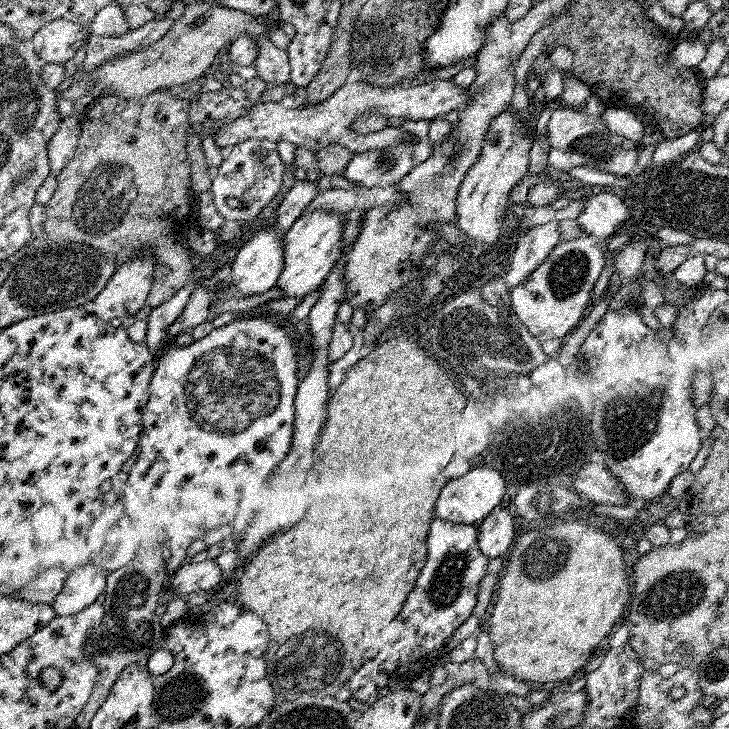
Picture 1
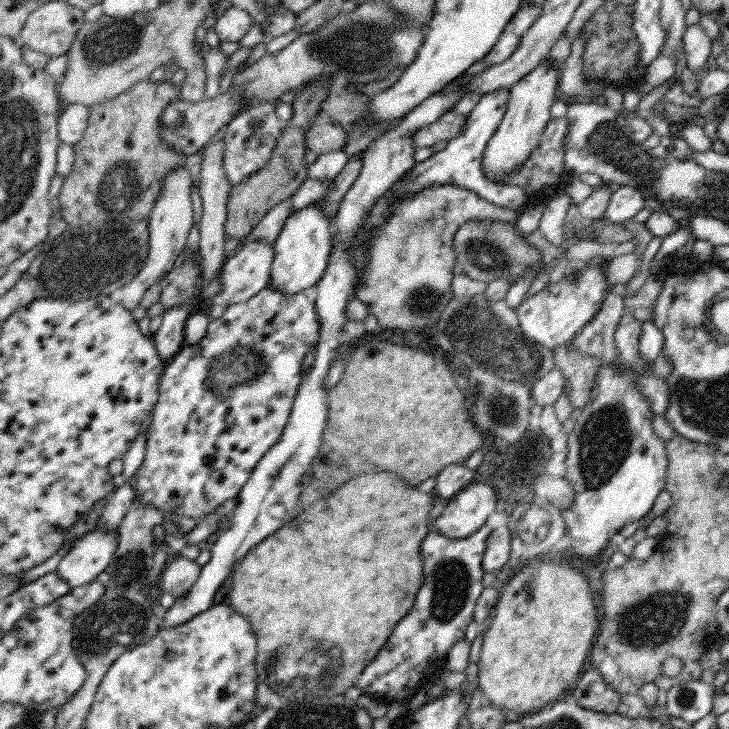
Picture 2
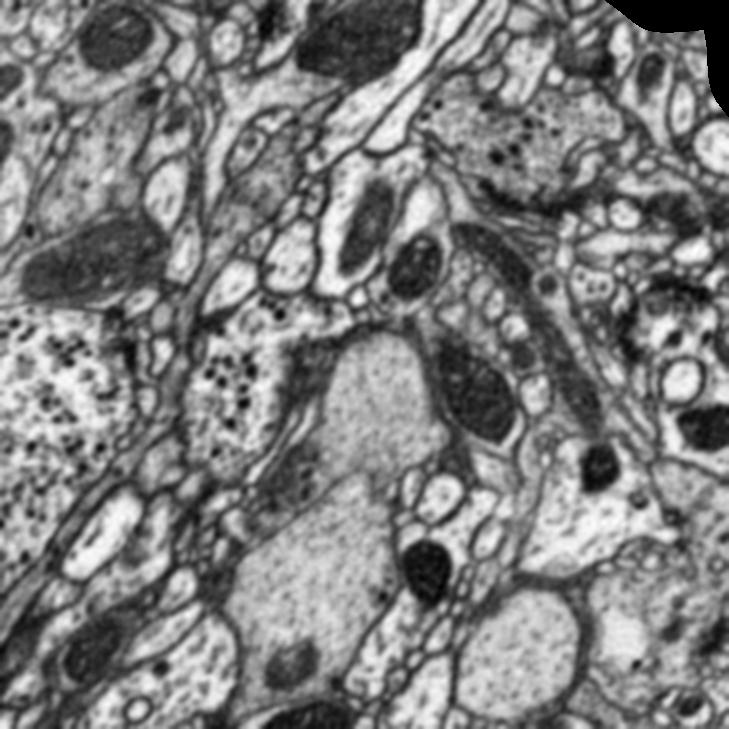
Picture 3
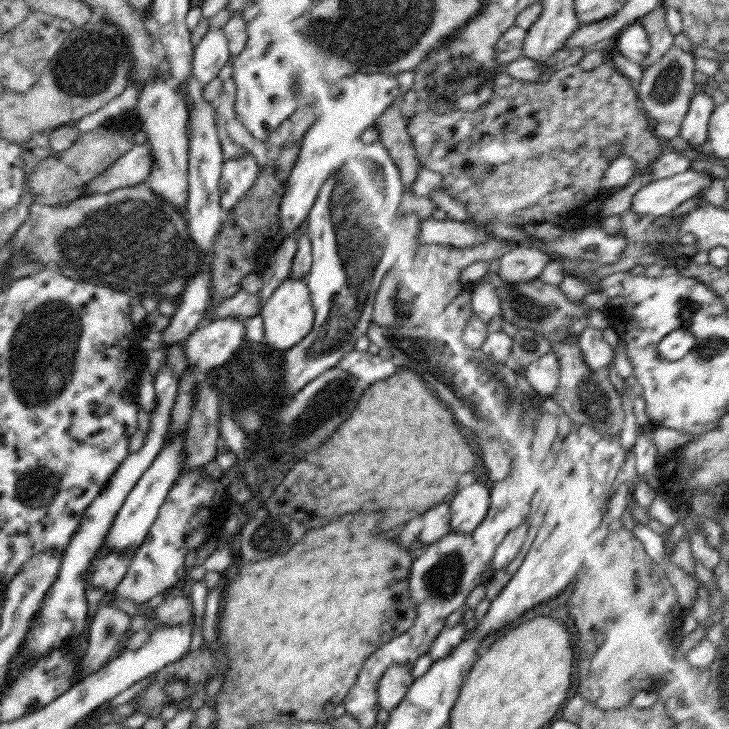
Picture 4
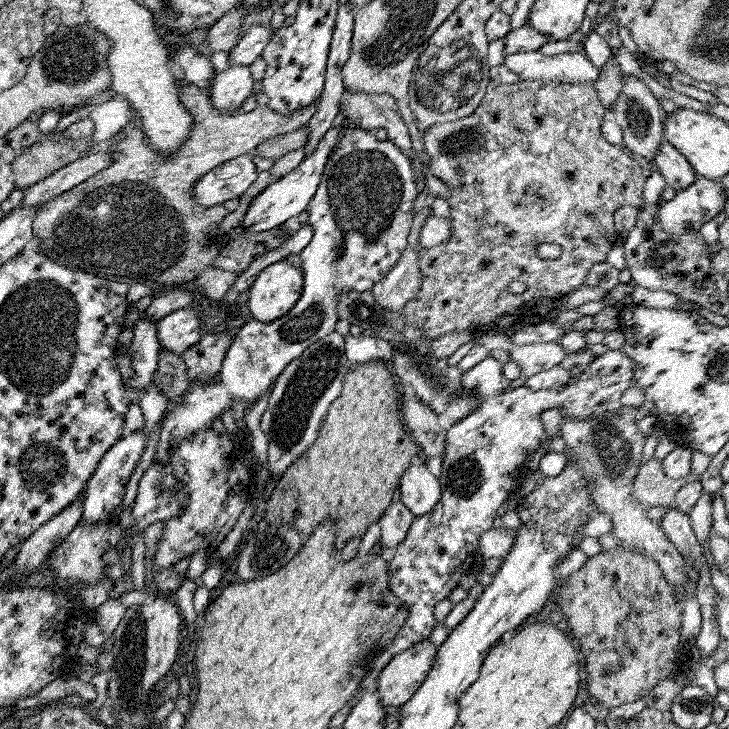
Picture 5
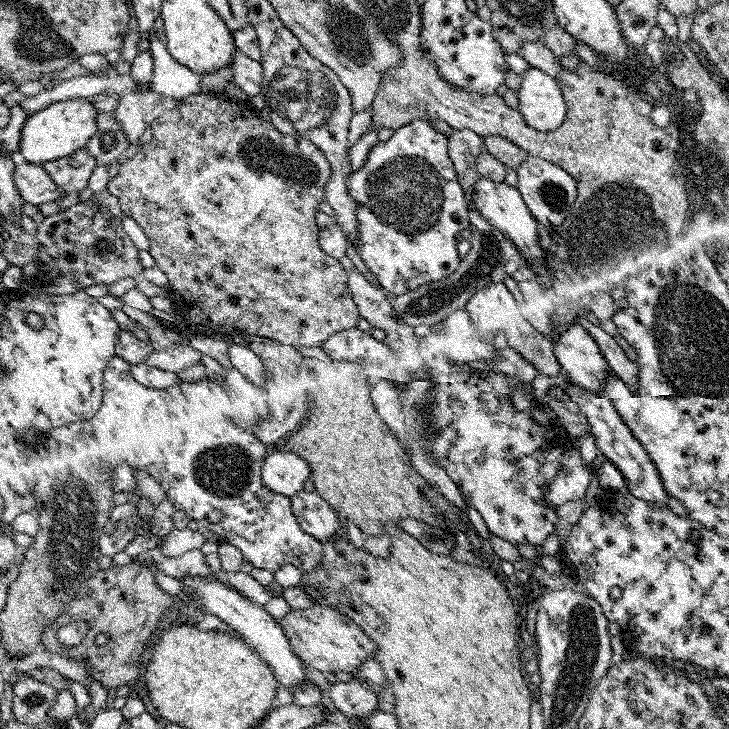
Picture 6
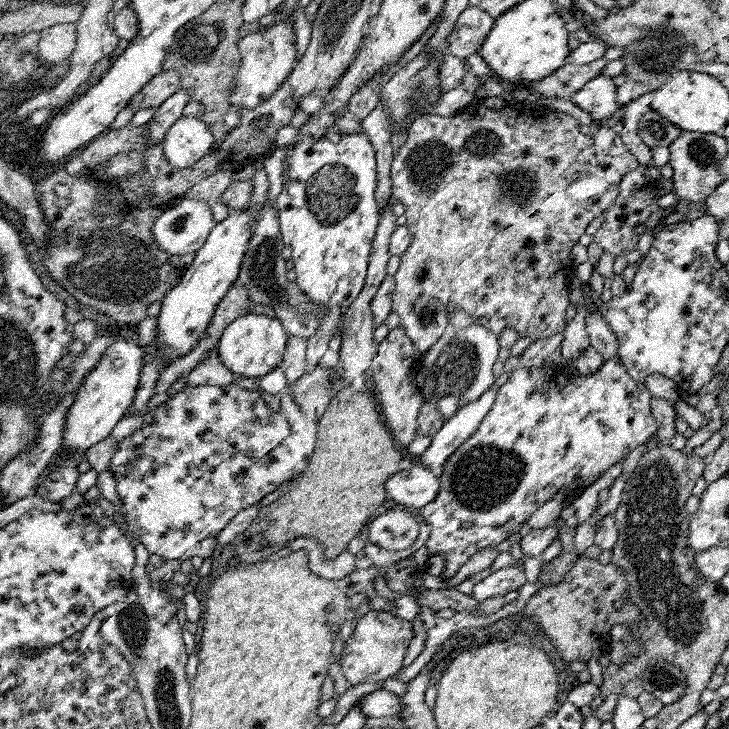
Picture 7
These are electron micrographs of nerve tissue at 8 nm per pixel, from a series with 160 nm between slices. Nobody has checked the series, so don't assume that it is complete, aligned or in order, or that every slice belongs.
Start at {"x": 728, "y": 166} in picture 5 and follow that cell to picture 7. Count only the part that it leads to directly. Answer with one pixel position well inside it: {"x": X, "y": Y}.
{"x": 695, "y": 102}

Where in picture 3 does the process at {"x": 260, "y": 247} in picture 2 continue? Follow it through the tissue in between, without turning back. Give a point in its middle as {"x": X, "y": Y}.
{"x": 237, "y": 282}

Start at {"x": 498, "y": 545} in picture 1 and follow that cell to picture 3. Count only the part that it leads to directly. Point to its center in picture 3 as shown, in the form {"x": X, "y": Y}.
{"x": 488, "y": 539}

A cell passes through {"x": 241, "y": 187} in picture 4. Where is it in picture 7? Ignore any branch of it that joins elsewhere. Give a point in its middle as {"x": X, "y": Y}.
{"x": 186, "y": 223}

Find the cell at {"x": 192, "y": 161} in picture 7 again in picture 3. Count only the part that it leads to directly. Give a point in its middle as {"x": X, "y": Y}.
{"x": 228, "y": 41}

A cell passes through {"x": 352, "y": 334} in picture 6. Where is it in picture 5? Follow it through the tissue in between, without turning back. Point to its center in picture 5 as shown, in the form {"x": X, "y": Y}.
{"x": 361, "y": 350}

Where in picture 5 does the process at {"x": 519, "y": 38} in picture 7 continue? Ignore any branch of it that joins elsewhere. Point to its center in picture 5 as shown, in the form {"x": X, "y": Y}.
{"x": 562, "y": 6}

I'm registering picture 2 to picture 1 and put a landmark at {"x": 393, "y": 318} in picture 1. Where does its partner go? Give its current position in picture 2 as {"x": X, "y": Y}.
{"x": 406, "y": 304}

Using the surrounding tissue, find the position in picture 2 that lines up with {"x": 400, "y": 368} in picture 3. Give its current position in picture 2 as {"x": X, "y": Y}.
{"x": 407, "y": 387}

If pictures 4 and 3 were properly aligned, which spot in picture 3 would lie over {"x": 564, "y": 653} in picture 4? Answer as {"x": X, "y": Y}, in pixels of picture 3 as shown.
{"x": 563, "y": 645}

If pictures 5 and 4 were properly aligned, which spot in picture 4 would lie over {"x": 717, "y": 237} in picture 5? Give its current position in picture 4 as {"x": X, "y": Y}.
{"x": 709, "y": 212}

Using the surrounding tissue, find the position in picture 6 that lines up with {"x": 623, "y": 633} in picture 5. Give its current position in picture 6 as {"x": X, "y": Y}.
{"x": 90, "y": 633}

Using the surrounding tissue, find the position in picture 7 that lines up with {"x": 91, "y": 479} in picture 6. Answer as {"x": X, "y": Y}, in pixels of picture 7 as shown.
{"x": 629, "y": 453}

